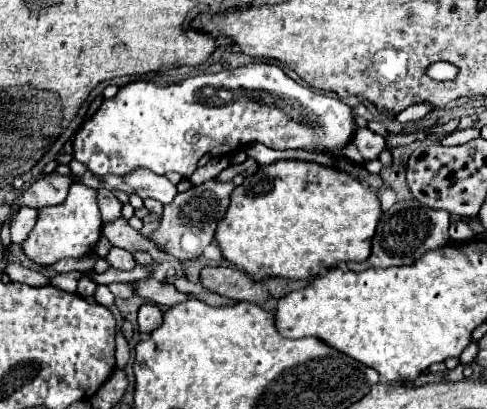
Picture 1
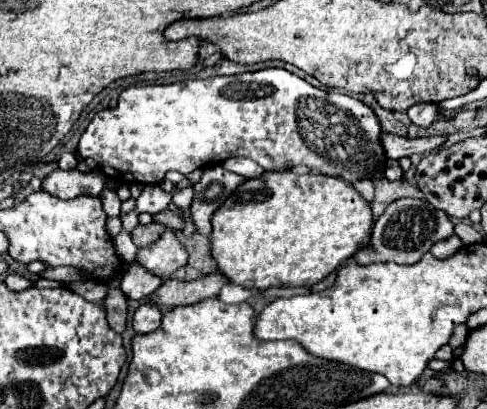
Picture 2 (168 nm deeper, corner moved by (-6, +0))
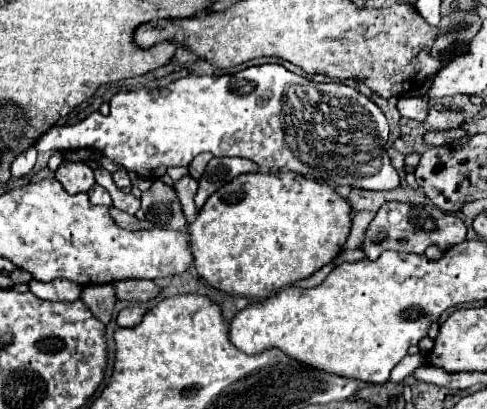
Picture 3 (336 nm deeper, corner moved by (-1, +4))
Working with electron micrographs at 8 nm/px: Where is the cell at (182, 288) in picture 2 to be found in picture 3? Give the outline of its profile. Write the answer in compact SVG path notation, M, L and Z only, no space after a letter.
M118 281L118 283L112 283L114 291L116 291L116 299L120 301L152 301L158 293L160 293L160 287L154 283L154 281Z

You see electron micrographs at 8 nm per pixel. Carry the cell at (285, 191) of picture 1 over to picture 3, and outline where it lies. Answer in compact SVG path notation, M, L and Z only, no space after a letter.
M284 171L240 175L218 189L218 193L210 195L196 221L188 225L196 271L200 279L204 279L214 289L240 295L250 301L266 299L282 287L310 277L342 251L352 225L350 213L350 205L340 195L336 195L332 187L320 185L314 179L302 177L298 173Z

